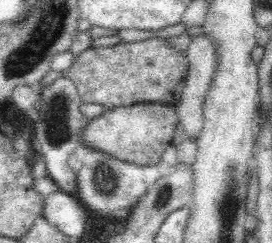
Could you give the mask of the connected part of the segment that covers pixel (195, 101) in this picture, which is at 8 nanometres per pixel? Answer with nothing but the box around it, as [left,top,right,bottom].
[175,31,217,141]

